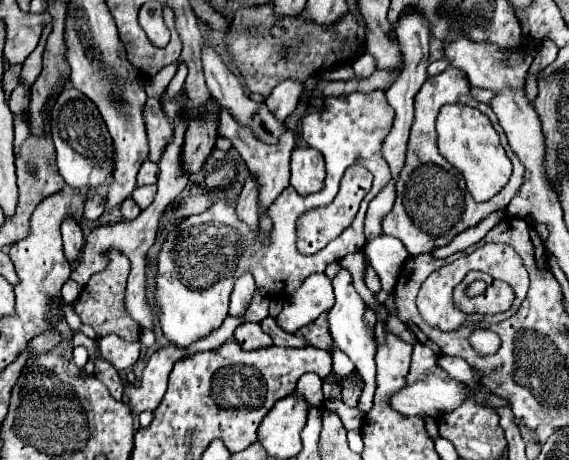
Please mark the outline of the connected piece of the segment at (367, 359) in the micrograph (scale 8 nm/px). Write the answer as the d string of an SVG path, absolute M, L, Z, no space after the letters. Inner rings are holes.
M341 269L337 273L337 277L333 279L333 289L335 289L335 305L329 309L327 313L327 323L329 323L329 333L333 337L333 343L335 347L339 347L353 363L355 363L355 369L359 371L359 375L363 377L365 387L363 394L359 399L357 409L364 415L367 414L373 406L373 398L375 393L375 355L377 355L377 341L375 341L375 335L373 335L373 329L367 327L365 323L365 311L367 311L367 305L363 303L363 299L359 297L359 293L355 291L353 287L353 281L351 281L351 275Z

